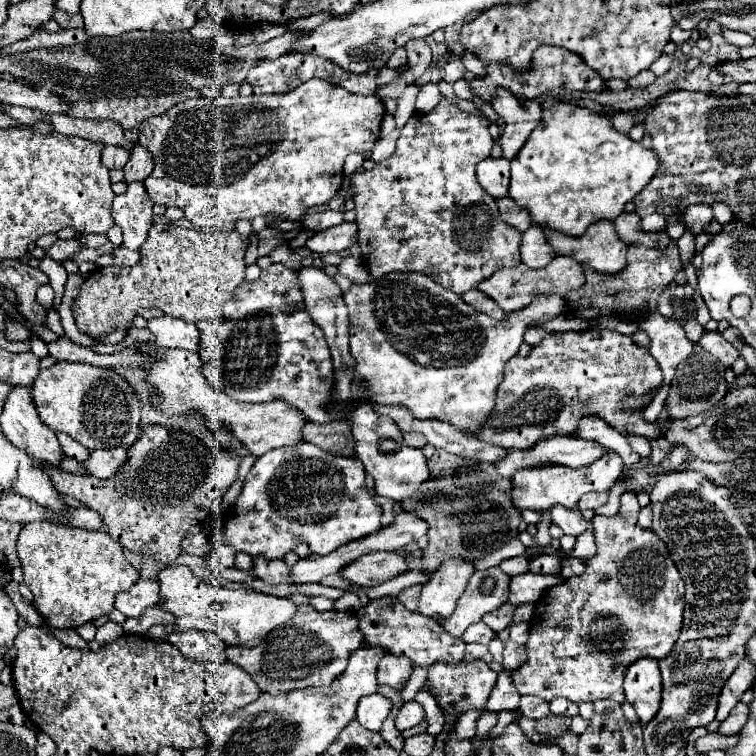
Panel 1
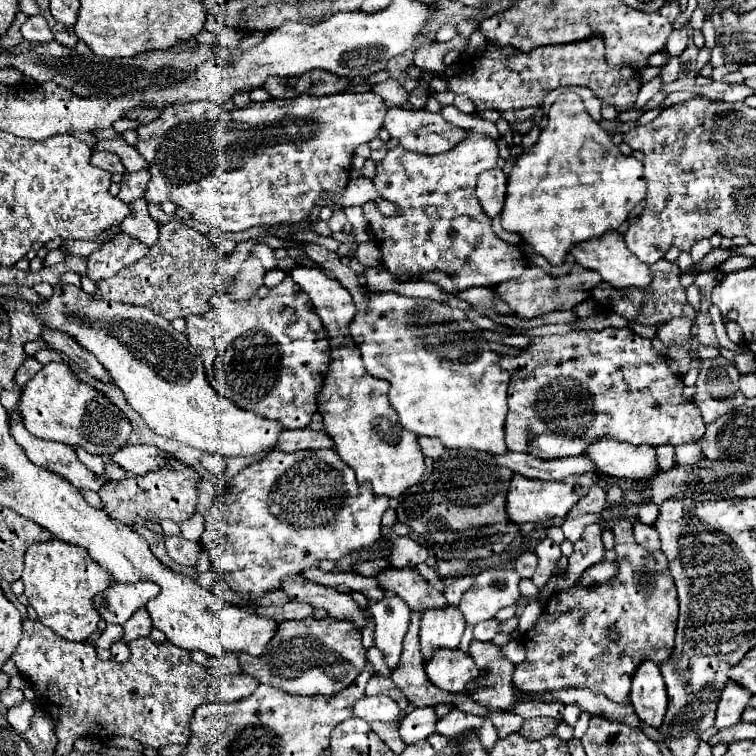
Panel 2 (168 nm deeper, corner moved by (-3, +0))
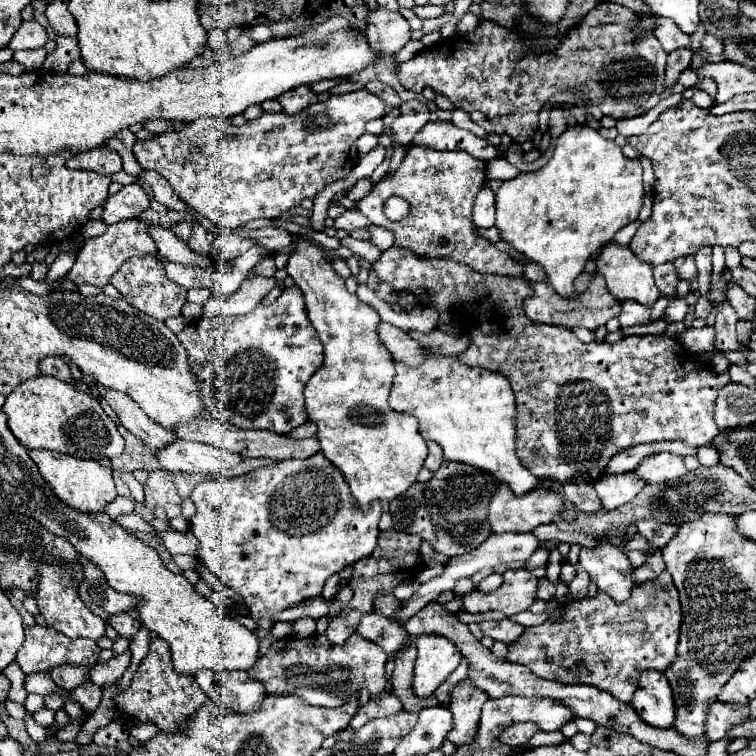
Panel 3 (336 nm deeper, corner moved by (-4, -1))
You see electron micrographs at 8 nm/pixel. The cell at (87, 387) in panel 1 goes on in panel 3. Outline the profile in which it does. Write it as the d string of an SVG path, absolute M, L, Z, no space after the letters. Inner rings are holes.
M39 375L19 383L7 395L1 411L5 411L9 429L25 449L49 449L79 459L111 459L123 453L125 441L101 403L59 379Z

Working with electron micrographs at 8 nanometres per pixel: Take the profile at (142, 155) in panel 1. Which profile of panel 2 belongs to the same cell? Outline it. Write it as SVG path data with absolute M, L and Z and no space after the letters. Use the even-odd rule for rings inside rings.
M142 168L138 172L126 172L124 178L122 178L122 182L120 182L122 190L120 190L118 196L126 204L132 202L132 200L136 200L136 198L142 198L148 182L150 182L150 172L146 168Z

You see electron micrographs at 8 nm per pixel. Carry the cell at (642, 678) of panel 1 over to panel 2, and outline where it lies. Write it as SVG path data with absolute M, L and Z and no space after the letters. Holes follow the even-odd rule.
M646 660L640 664L632 678L632 690L630 690L630 704L634 706L640 720L644 720L648 726L658 728L668 706L666 686L664 678L660 674L658 664Z

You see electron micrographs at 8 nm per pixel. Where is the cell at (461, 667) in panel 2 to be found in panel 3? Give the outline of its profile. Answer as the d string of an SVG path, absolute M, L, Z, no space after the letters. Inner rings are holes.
M463 679L461 683L455 685L455 689L451 691L451 701L449 701L449 709L453 711L455 725L447 735L447 739L455 747L475 743L477 729L479 729L481 707L487 699L489 697L485 695L485 691L475 689L473 683L469 683L467 679Z

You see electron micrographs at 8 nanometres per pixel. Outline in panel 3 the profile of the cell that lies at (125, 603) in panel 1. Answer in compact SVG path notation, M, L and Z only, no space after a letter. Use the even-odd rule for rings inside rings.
M85 561L83 575L85 577L79 585L79 597L101 619L107 619L109 615L123 613L129 607L133 607L133 603L137 603L131 595L117 593L115 589L111 589L107 585L107 579L105 579L103 571L95 563Z

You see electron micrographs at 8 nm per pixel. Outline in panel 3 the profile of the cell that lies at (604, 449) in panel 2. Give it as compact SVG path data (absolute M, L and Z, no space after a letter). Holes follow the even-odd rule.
M657 453L651 455L649 459L643 459L635 473L641 475L641 479L645 479L647 483L667 483L671 479L683 477L689 471L683 463L683 457L671 453Z

